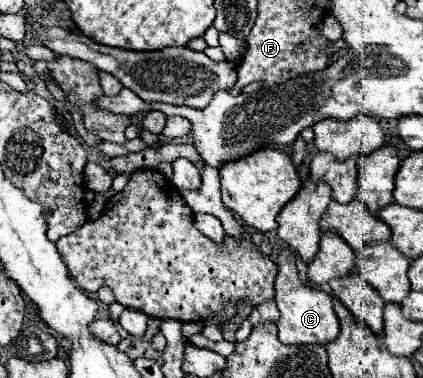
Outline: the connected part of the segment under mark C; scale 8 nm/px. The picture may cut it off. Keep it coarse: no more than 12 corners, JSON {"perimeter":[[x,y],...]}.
{"perimeter":[[281,250],[275,302],[283,344],[339,336],[333,298],[305,286]]}

